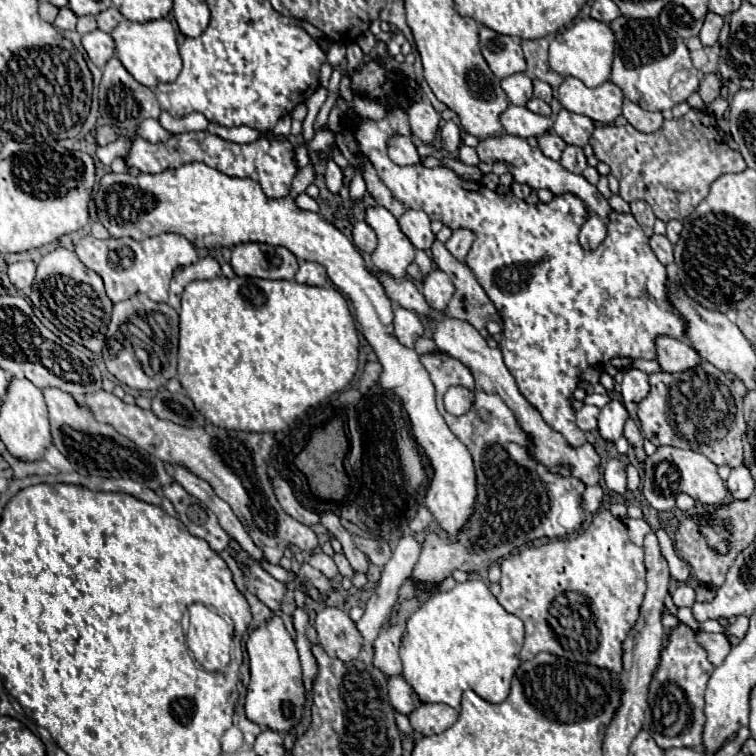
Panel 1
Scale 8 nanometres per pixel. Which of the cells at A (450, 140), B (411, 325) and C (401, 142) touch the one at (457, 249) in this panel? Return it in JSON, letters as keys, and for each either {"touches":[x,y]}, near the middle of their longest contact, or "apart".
{"A":"apart","B":"apart","C":"apart"}

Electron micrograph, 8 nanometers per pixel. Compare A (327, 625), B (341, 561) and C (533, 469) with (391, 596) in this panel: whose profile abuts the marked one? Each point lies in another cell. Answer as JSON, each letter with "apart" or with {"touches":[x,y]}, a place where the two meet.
{"A":{"touches":[360,634]},"B":"apart","C":{"touches":[418,558]}}

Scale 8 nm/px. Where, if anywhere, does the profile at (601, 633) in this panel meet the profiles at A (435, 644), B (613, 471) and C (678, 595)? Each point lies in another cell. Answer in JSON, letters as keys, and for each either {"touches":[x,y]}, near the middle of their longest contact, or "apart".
{"A":{"touches":[518,618]},"B":"apart","C":"apart"}

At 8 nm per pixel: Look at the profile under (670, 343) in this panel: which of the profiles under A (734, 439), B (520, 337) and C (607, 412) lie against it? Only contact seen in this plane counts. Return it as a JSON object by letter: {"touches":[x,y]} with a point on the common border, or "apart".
{"A":{"touches":[681,370]},"B":{"touches":[662,335]},"C":"apart"}

